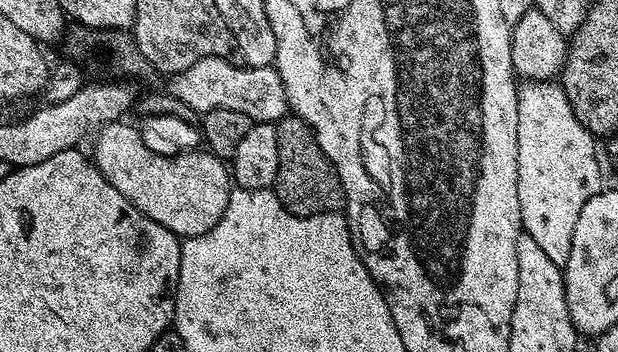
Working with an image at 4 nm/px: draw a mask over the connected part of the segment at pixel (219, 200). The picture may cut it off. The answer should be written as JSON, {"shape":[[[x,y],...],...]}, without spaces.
{"shape":[[[128,121],[103,124],[98,134],[94,154],[96,168],[114,189],[118,189],[118,193],[122,193],[122,197],[126,197],[126,201],[146,213],[150,221],[158,221],[158,225],[184,239],[206,233],[218,225],[234,190],[234,180],[225,160],[207,149],[163,155],[147,147],[143,137]]]}

